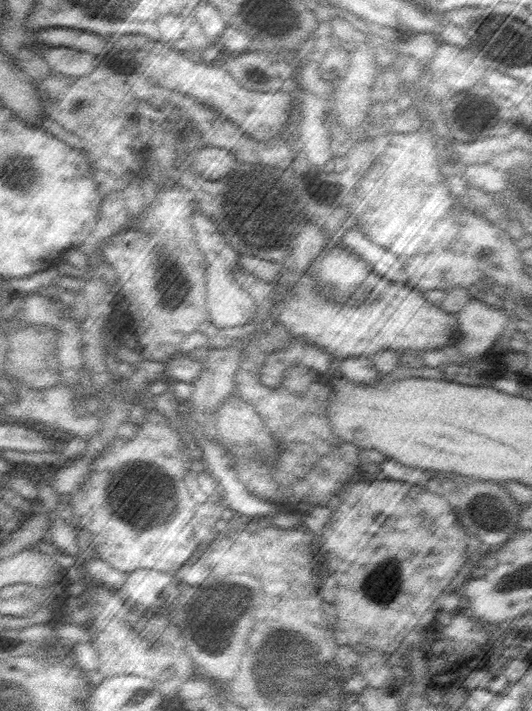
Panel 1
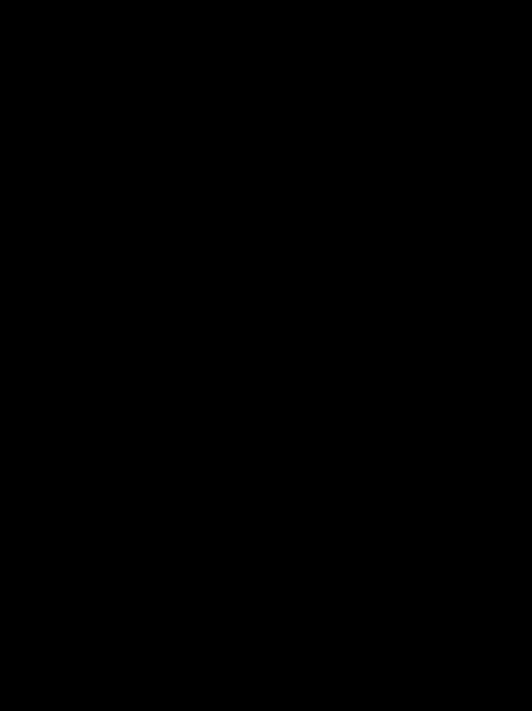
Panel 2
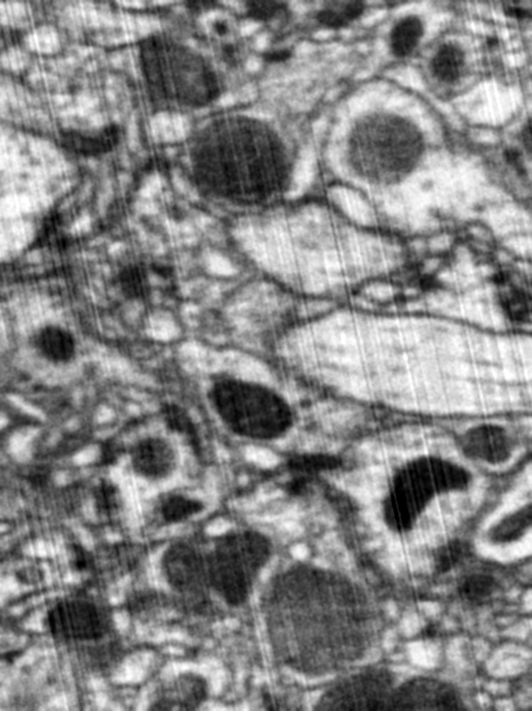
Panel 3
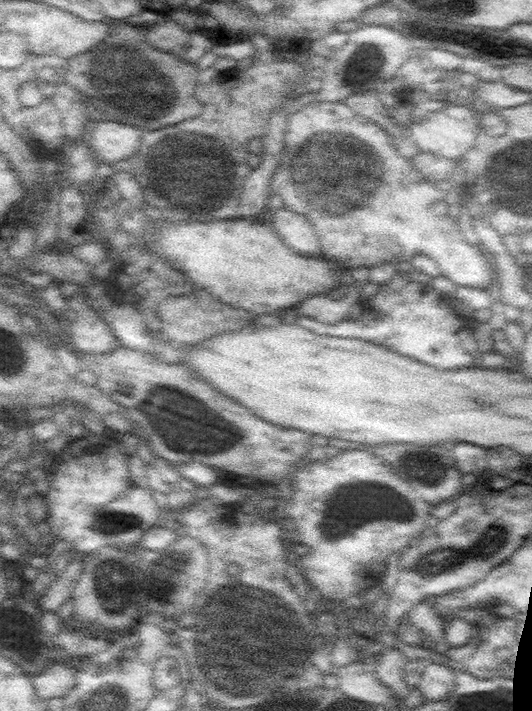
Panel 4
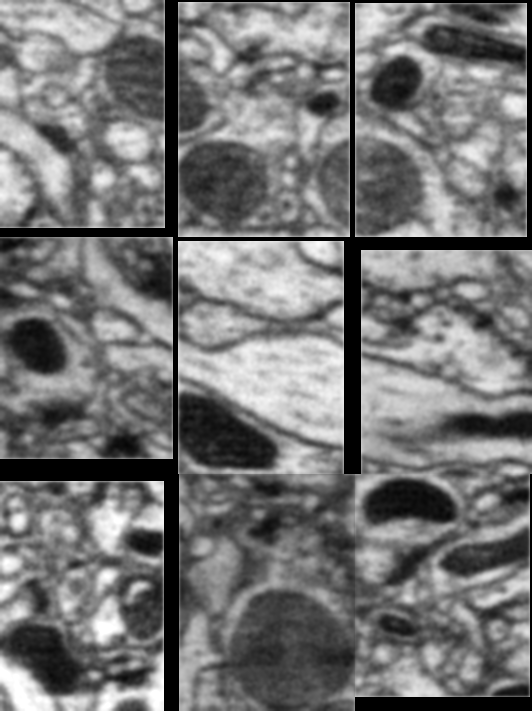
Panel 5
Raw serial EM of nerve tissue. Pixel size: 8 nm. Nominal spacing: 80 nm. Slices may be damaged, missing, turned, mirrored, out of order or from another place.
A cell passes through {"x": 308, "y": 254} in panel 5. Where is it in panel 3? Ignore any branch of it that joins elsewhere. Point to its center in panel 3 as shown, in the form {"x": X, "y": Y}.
{"x": 357, "y": 208}

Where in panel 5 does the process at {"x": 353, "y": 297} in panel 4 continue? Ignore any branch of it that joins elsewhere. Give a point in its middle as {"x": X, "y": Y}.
{"x": 365, "y": 325}

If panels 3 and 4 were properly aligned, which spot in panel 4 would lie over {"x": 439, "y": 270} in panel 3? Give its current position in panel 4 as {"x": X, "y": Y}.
{"x": 385, "y": 296}

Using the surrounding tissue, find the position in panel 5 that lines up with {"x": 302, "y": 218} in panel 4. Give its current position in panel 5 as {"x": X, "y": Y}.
{"x": 336, "y": 228}

